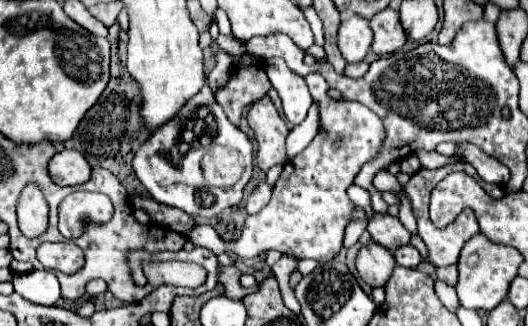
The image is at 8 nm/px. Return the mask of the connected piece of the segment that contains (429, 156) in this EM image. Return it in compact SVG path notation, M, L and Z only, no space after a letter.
M419 150L416 152L416 156L422 160L422 168L433 170L448 164L448 162L462 162L460 158L454 158L454 156L442 156L436 151Z

